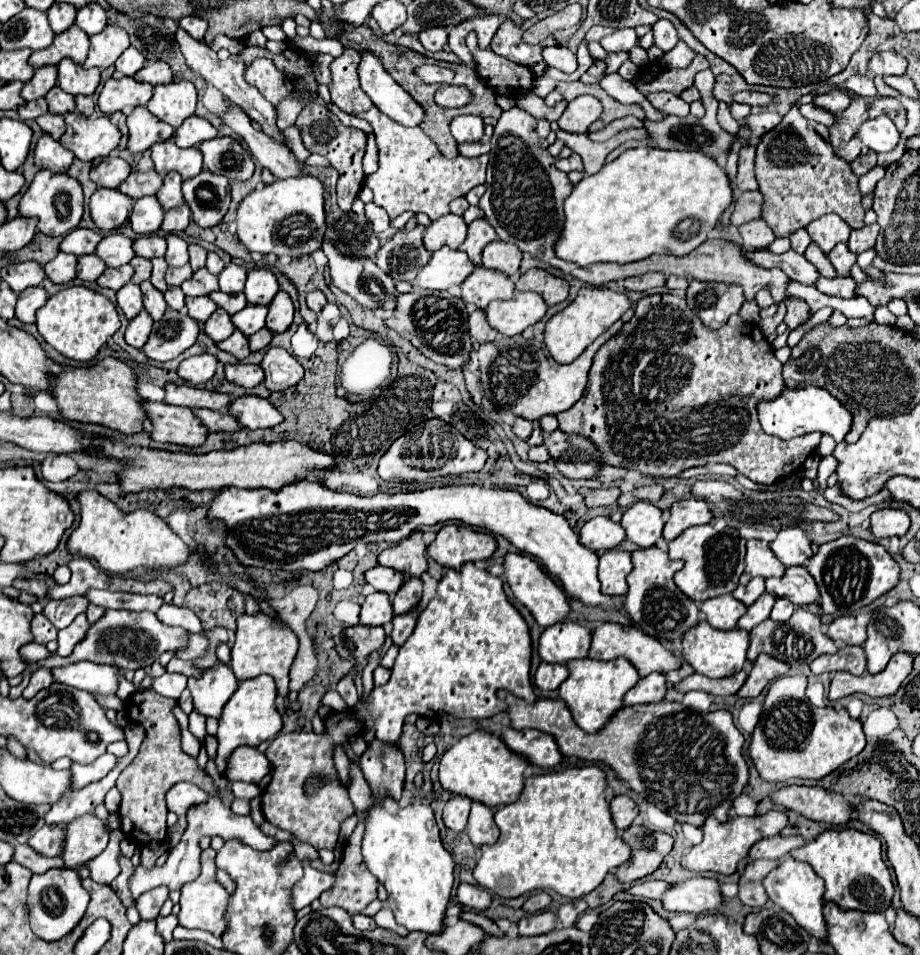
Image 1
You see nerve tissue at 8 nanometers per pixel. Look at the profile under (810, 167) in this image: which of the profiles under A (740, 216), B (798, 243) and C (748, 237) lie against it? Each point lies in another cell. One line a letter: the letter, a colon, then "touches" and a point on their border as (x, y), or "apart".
A: touches (763, 201)
B: touches (797, 230)
C: touches (769, 226)

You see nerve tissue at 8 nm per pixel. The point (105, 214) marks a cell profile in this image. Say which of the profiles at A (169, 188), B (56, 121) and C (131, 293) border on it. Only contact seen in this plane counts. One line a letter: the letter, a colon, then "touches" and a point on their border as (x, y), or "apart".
A: apart
B: apart
C: apart

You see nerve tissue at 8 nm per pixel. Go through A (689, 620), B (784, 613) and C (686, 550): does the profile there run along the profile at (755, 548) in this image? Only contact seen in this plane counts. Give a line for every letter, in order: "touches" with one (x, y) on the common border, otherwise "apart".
A: apart
B: apart
C: touches (744, 562)

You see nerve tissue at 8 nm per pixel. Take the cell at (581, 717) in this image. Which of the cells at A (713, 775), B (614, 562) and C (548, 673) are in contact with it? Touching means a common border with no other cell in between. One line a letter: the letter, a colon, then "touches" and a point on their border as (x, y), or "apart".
A: touches (577, 723)
B: apart
C: touches (566, 677)

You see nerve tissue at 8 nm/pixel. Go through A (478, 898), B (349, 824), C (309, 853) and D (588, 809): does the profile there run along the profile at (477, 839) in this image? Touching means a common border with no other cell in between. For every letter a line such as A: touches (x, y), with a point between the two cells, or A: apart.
A: apart
B: apart
C: apart
D: touches (498, 835)

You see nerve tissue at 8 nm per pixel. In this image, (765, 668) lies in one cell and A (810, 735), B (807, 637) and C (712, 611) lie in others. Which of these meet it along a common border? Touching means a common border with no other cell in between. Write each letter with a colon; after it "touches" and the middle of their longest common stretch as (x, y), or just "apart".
A: touches (780, 676)
B: touches (773, 657)
C: apart

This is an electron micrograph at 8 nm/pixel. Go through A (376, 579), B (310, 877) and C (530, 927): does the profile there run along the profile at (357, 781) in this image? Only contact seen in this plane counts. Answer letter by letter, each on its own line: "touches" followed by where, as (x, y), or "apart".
A: apart
B: apart
C: apart

